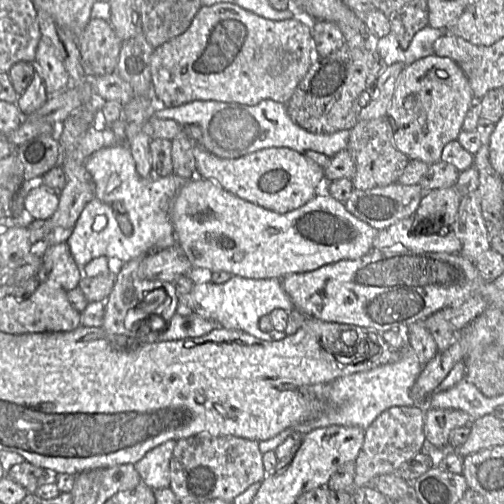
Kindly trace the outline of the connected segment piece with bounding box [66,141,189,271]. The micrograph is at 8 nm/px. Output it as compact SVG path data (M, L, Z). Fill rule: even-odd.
M123 141L92 153L85 160L85 167L95 183L96 194L85 205L72 234L66 241L77 267L81 271L92 259L100 256L108 257L114 264L124 264L137 257L145 257L151 252L164 250L177 244L171 222L171 207L178 192L189 180L174 173L165 177L154 175L141 177L136 170L131 150ZM111 177L117 177L120 185L106 193L106 187ZM114 202L120 202L123 205L132 224L132 234L129 236L126 236L120 229L117 215L112 208ZM98 215L105 216L107 219L107 224L101 231L93 229L94 220Z

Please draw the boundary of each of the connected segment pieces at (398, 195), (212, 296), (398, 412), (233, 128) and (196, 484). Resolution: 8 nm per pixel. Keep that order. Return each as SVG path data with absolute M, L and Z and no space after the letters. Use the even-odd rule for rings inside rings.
M396 182L366 190L354 188L344 205L356 218L376 230L382 230L412 216L425 194L419 184Z
M231 276L222 284L212 282L195 284L192 291L185 295L179 295L179 303L187 306L194 313L204 319L216 322L220 327L246 332L264 341L279 341L287 335L284 331L261 331L259 320L264 315L270 315L274 309L283 309L288 313L294 309L290 297L283 289L281 279L251 279L241 276Z
M395 406L382 412L373 423L366 429L362 448L355 460L355 477L352 486L354 489L367 486L371 481L384 474L396 473L399 467L412 459L416 454L423 451L426 445L424 433L425 407L422 406Z
M196 100L178 107L157 105L154 115L159 119L172 119L181 126L196 124L202 130L202 146L212 154L225 159L236 159L255 151L271 147L287 147L299 153L308 150L329 158L347 148L350 130L332 134L314 134L297 126L287 112L287 105L274 100L263 100L256 105L214 100Z
M197 434L177 440L170 459L170 488L179 501L203 503L221 499L228 503L250 485L266 477L259 442L235 436Z

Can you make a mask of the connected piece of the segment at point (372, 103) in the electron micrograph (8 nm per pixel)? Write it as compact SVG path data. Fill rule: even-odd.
M397 62L383 67L375 84L367 87L356 100L357 121L385 116L399 75L405 66L407 65Z

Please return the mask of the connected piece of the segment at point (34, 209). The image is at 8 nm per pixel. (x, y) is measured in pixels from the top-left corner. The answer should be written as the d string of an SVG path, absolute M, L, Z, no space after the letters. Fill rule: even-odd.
M34 183L28 189L24 199L24 214L28 220L50 219L59 203L59 197L40 183Z

